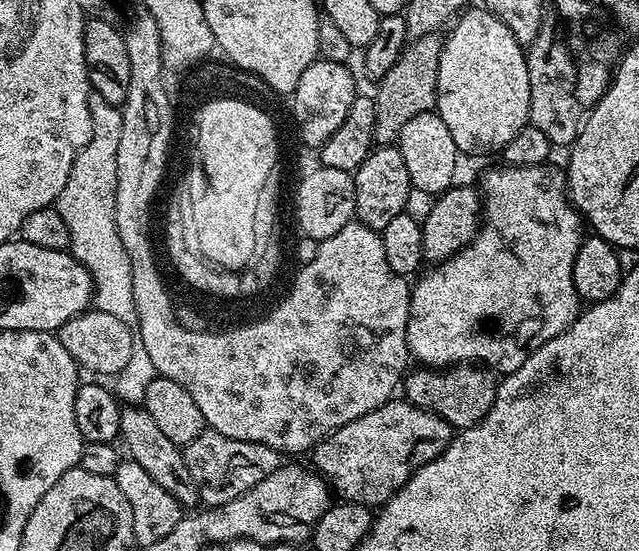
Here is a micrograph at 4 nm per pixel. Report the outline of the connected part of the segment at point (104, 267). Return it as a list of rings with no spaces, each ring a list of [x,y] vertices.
[[[90,92],[88,113],[92,113],[94,136],[84,145],[72,165],[72,173],[64,185],[56,204],[64,225],[68,225],[69,252],[88,269],[94,282],[93,306],[100,311],[110,311],[112,317],[133,324],[136,305],[132,293],[132,261],[120,233],[116,233],[114,220],[114,194],[116,193],[116,145],[120,145],[122,112],[115,104],[104,101],[100,93]]]

